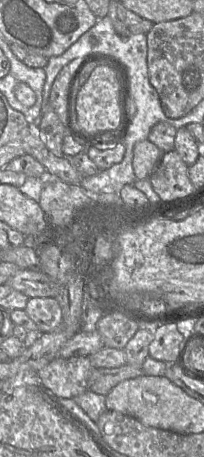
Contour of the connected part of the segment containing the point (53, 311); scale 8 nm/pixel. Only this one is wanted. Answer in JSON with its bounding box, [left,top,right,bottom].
[24,297,63,333]

